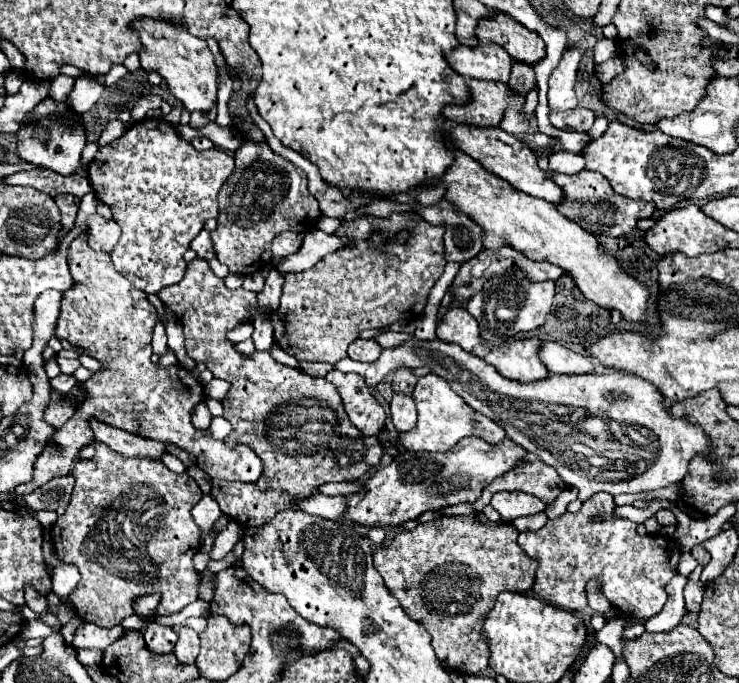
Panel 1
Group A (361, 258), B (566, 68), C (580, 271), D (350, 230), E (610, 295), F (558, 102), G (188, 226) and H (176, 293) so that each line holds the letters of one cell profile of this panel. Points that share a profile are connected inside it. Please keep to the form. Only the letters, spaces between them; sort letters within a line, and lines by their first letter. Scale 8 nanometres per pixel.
A D
B F
C E
G
H

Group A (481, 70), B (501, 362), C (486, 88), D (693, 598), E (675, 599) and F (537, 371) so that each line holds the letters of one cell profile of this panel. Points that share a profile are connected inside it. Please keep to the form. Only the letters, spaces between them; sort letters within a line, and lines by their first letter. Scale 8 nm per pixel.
A
B F
C
D
E

